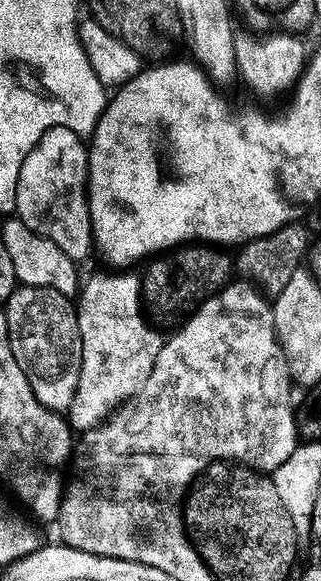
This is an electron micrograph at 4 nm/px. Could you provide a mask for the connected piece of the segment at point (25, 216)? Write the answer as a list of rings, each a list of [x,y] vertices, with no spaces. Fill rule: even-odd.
[[[52,128],[42,137],[20,172],[16,214],[32,232],[56,244],[77,264],[88,261],[90,253],[95,253],[90,215],[90,152],[83,135],[68,128]]]

